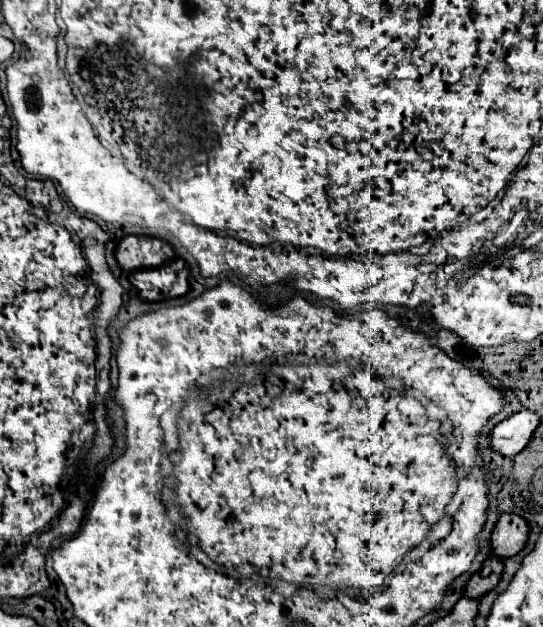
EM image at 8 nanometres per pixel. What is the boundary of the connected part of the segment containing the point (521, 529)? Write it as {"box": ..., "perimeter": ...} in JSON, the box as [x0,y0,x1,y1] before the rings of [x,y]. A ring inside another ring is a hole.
{"box":[491,515,527,559],"perimeter":[[[501,515],[491,533],[493,553],[501,559],[517,555],[527,541],[527,533],[527,523],[519,515]]]}

